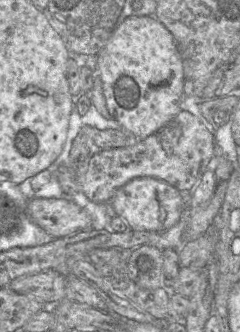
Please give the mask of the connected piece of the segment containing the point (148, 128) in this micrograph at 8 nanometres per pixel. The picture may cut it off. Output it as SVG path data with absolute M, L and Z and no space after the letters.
M130 16L117 24L104 48L97 55L106 104L112 118L137 138L145 138L171 121L180 111L184 93L184 70L175 39L155 16Z

